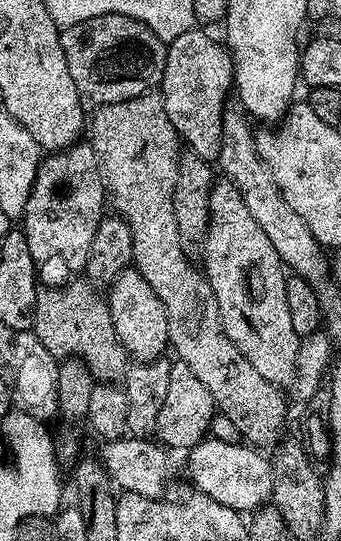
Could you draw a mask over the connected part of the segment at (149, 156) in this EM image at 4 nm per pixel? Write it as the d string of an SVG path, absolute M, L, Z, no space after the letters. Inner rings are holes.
M139 94L130 100L105 102L90 118L90 145L104 177L104 193L117 215L126 220L134 240L134 268L154 288L166 308L168 345L179 361L185 362L206 384L221 415L233 421L239 437L253 448L275 447L281 441L288 406L274 384L262 380L258 372L238 352L226 336L218 304L207 278L191 266L189 256L179 243L174 220L174 192L179 174L182 144L166 116L164 95Z

